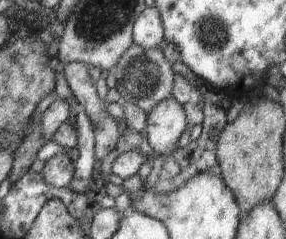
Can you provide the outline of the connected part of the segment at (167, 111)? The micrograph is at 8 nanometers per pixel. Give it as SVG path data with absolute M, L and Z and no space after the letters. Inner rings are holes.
M172 96L159 101L147 116L145 135L157 155L173 155L180 149L179 139L187 127L183 106Z

